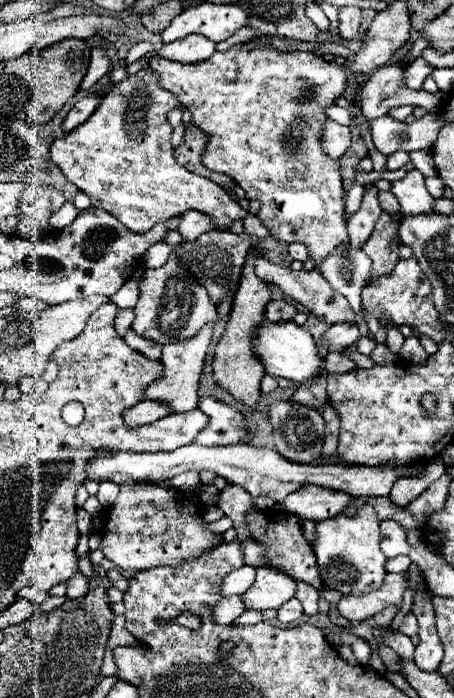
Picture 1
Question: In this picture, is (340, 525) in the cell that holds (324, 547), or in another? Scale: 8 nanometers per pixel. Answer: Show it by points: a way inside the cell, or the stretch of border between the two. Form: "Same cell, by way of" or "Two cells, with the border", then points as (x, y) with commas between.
Same cell, by way of (341, 544)

